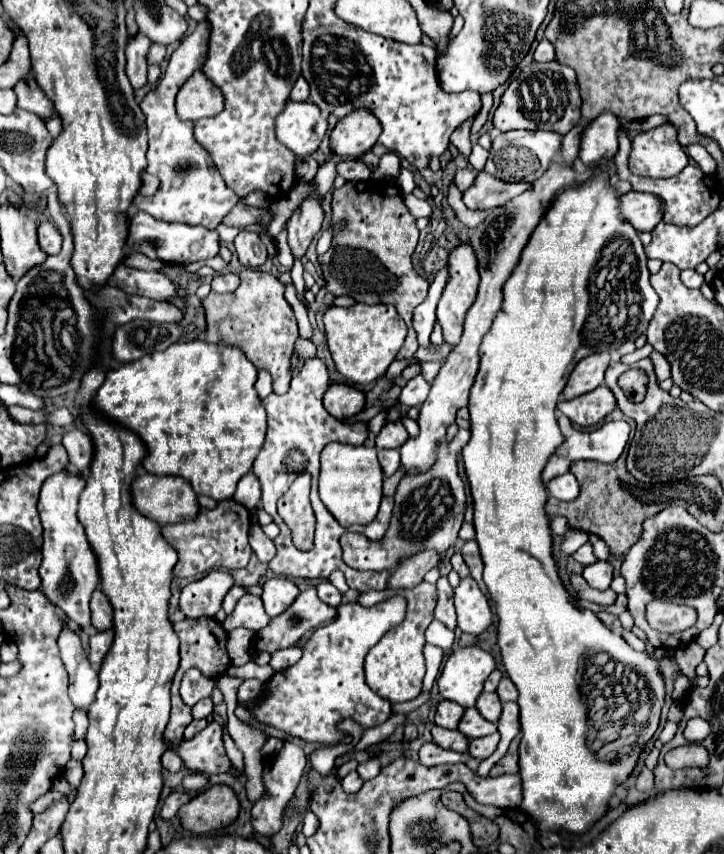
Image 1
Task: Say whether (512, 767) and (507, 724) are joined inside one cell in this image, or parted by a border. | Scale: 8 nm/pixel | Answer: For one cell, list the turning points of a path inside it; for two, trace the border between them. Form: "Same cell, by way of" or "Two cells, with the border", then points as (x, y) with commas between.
Two cells, with the border (489, 776), (492, 767), (508, 752), (510, 743), (520, 735)

